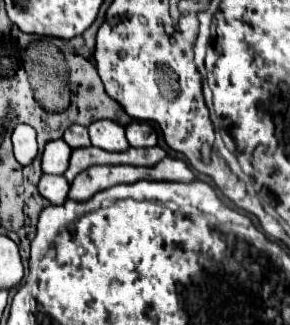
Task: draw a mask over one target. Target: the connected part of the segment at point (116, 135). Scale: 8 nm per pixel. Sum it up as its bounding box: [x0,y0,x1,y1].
[87,121,129,151]

